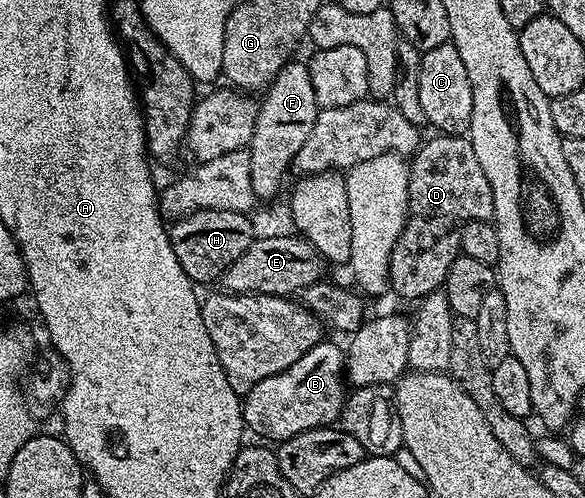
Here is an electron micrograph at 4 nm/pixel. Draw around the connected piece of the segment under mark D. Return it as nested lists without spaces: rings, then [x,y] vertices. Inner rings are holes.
[[[433,135],[412,154],[409,161],[409,214],[405,217],[405,226],[391,251],[389,260],[389,284],[392,292],[406,297],[410,303],[416,303],[422,297],[438,292],[443,285],[440,272],[452,263],[454,257],[461,253],[459,230],[466,221],[493,220],[493,200],[491,183],[483,175],[483,167],[475,159],[475,147],[465,135]]]

